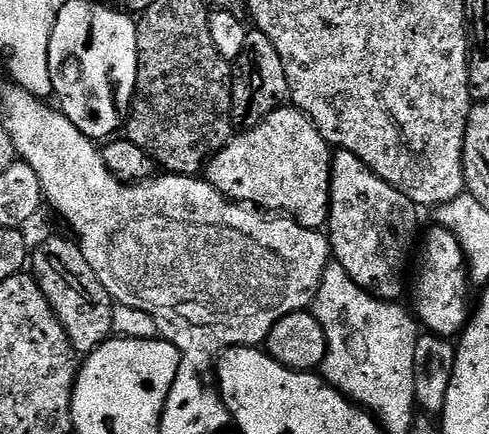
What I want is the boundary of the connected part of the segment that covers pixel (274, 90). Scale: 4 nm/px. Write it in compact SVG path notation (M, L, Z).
M249 30L246 46L234 61L232 68L232 126L241 132L257 127L270 113L280 110L289 102L288 78L274 41L266 33Z

